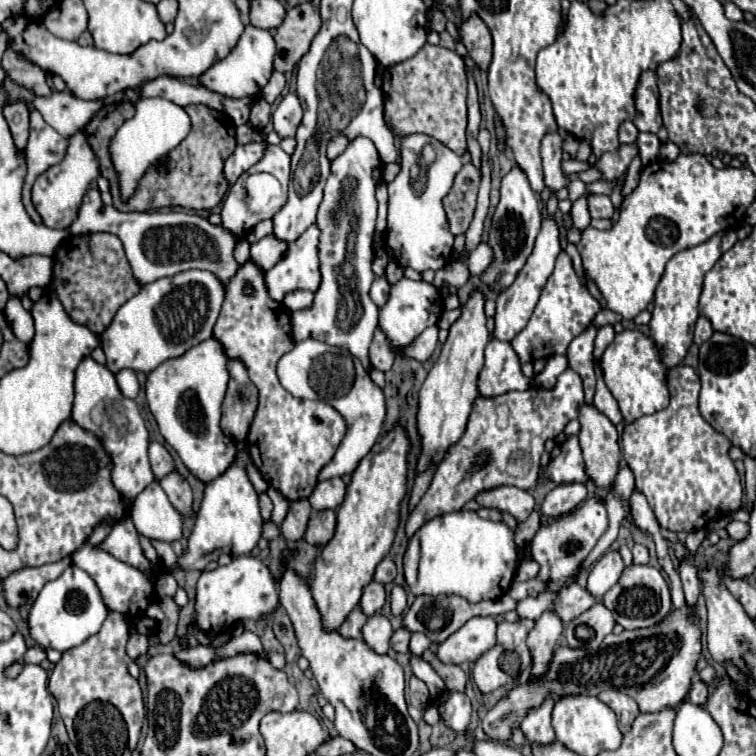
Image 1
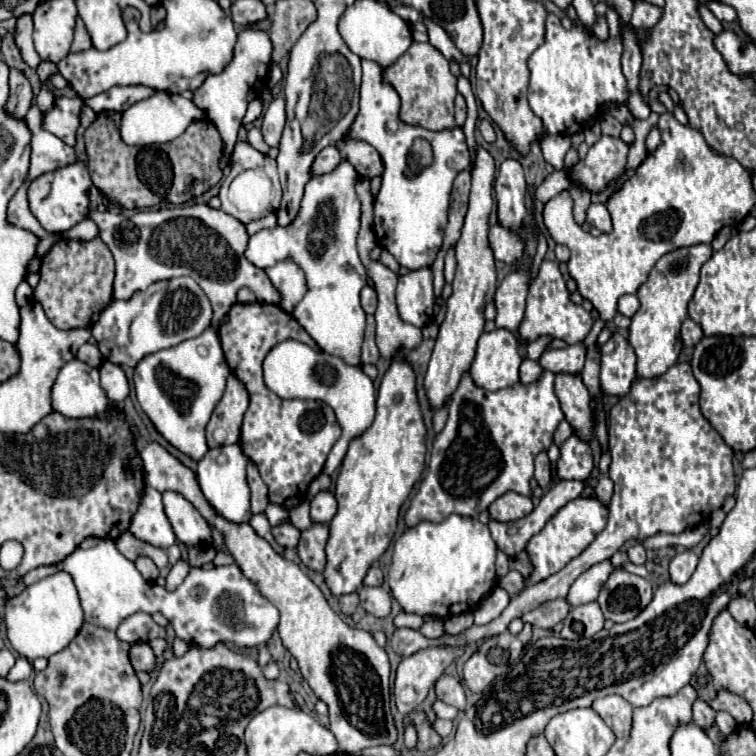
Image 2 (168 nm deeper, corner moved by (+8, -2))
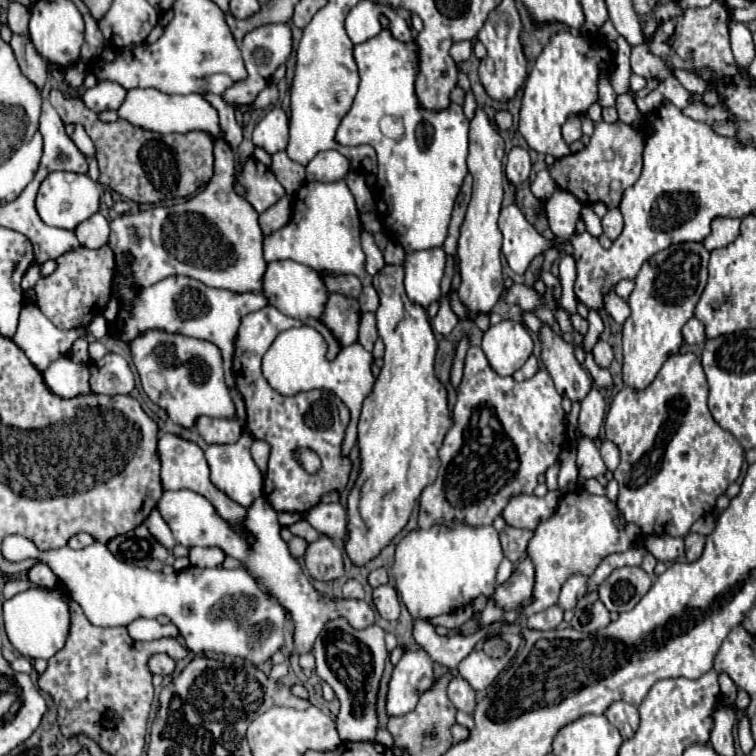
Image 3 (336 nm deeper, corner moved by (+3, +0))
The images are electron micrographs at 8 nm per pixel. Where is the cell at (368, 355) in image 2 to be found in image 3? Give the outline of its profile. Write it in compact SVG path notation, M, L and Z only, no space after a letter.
M363 313L361 315L361 325L359 325L359 343L371 353L377 337L379 337L379 333L377 333L375 313Z

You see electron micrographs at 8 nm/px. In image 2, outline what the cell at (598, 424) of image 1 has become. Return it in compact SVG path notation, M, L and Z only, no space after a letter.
M556 373L554 389L556 389L556 397L560 399L566 421L572 425L576 435L590 441L592 429L594 429L594 419L592 419L590 405L588 405L590 395L588 395L586 385L582 383L582 377Z

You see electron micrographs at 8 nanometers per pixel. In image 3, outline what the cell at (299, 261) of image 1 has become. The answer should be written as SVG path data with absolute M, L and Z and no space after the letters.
M273 261L267 265L263 277L263 295L269 299L269 305L277 307L281 313L297 319L319 317L327 301L327 287L315 269L297 261Z

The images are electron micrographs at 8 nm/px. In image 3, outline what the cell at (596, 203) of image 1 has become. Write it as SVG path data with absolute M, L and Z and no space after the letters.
M617 207L609 209L607 215L601 219L601 225L603 225L603 233L605 233L611 241L617 239L619 233L621 233L621 229L623 229L623 217L621 217L619 209L617 209Z

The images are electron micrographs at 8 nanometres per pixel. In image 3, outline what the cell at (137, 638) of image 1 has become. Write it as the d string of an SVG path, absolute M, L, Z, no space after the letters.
M157 653L149 659L149 669L151 673L157 673L157 675L171 675L175 669L175 661L165 653Z

